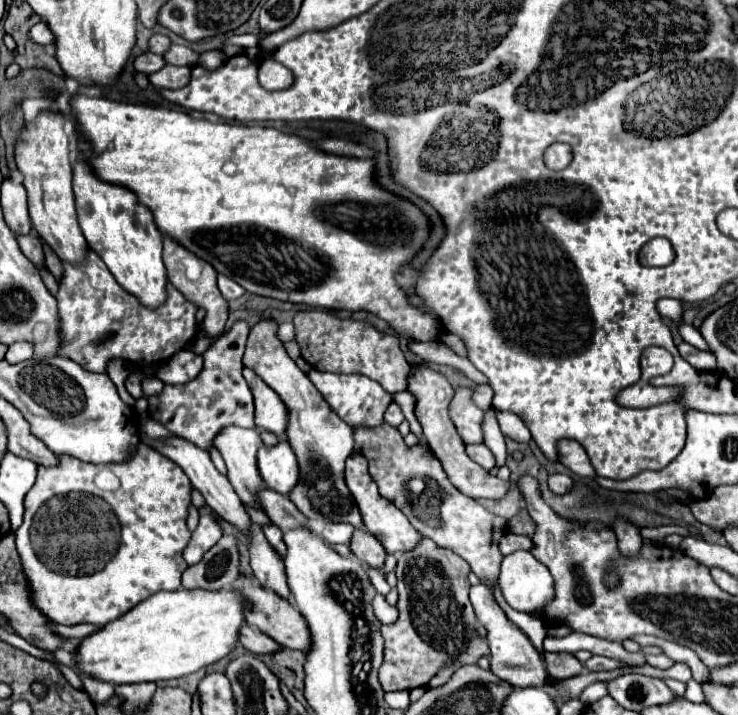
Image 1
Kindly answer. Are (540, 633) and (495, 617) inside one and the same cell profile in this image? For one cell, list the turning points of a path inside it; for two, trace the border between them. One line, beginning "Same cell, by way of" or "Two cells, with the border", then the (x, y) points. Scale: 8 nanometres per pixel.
Two cells, with the border (493, 592), (495, 600), (505, 611), (507, 618), (529, 637), (534, 647), (544, 657)

